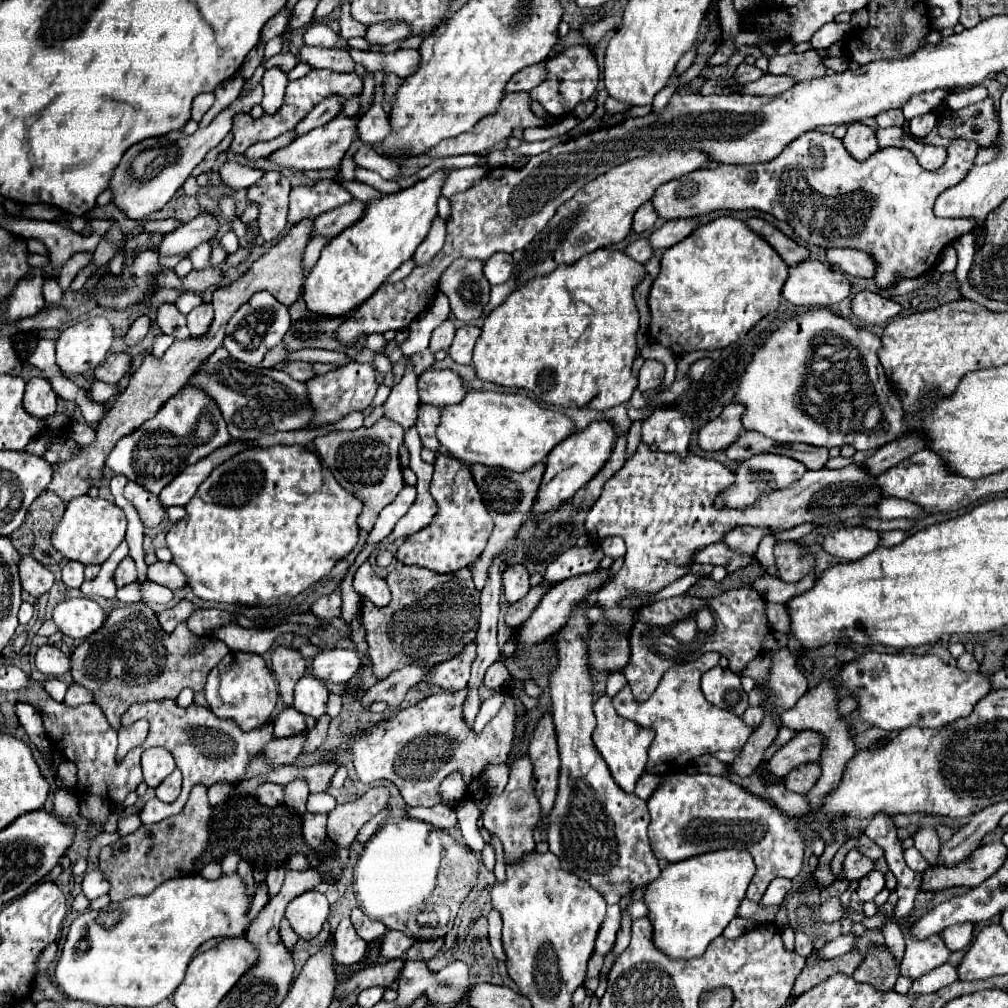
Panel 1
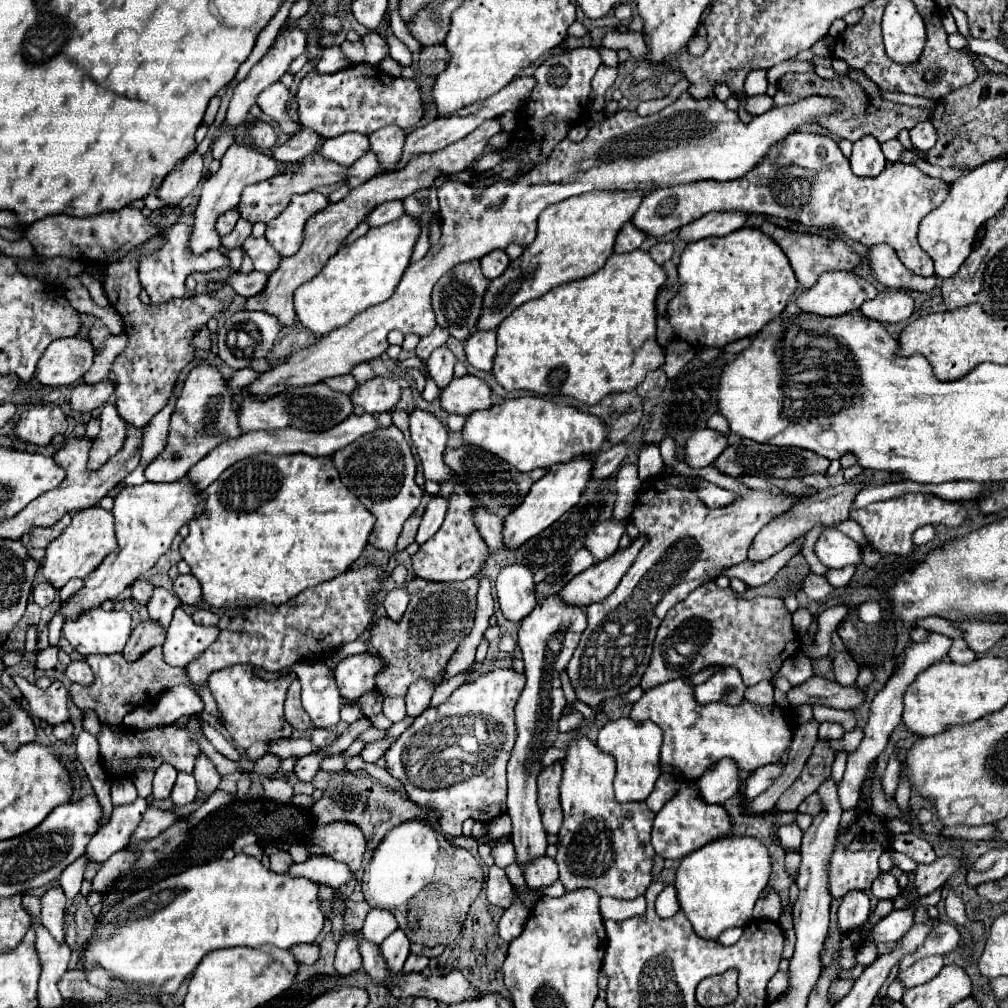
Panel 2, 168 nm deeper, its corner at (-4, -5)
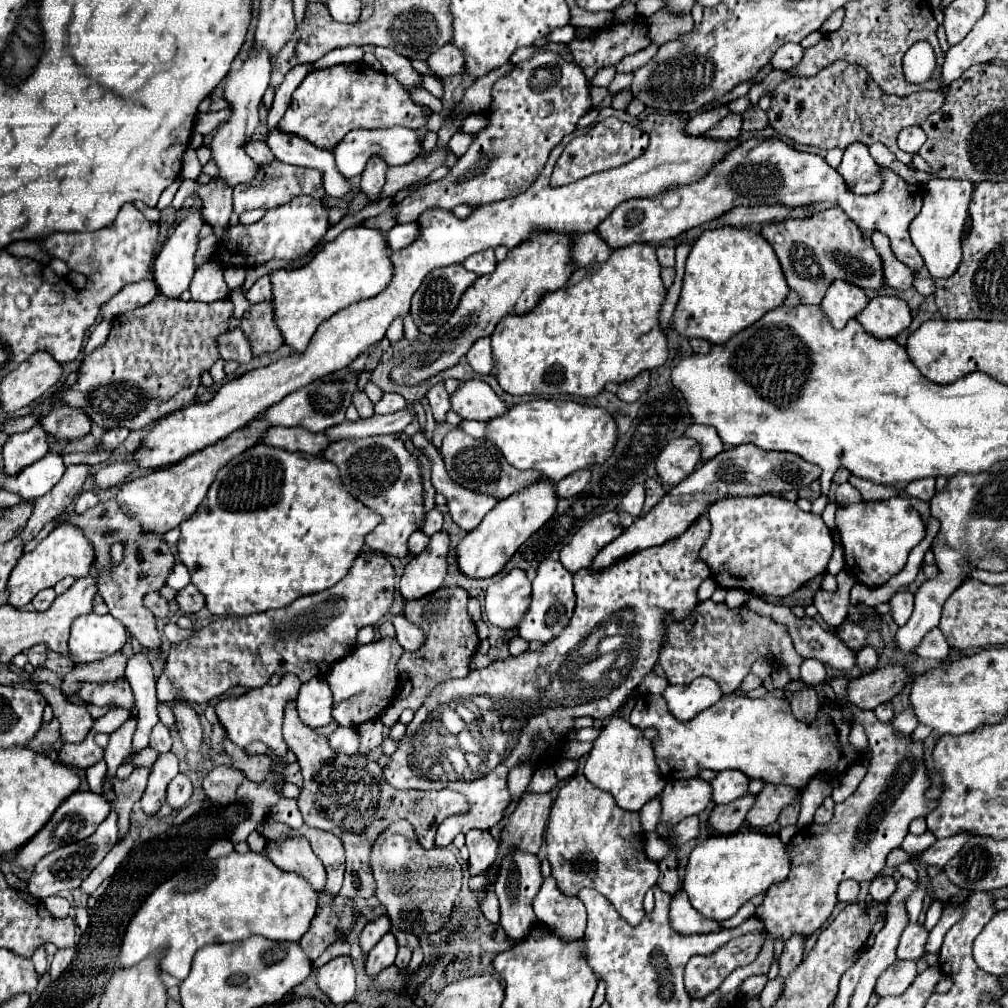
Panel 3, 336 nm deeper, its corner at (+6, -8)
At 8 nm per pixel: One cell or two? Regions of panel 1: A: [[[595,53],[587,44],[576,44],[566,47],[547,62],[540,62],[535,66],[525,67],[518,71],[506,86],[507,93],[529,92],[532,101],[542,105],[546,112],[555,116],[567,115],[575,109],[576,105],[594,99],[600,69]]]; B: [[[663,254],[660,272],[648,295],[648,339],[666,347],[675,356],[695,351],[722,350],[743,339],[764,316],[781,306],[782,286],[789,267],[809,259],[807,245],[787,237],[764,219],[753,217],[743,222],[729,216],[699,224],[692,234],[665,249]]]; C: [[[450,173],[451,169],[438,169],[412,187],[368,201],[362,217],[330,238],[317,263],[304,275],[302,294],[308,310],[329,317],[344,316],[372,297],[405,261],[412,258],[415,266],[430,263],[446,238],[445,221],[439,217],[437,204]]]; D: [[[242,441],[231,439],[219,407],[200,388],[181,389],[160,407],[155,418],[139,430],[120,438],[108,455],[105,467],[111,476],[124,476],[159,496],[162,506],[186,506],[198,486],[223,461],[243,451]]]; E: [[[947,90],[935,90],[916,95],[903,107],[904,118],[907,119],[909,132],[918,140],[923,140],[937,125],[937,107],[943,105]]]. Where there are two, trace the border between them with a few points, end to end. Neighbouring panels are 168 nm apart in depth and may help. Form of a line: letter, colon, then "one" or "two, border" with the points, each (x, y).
A: two, border (546, 62), (544, 80), (528, 91)
B: two, border (745, 221), (768, 243), (789, 266)
C: two, border (438, 216), (431, 223), (431, 227), (413, 252), (412, 257)
D: two, border (231, 440), (203, 458), (186, 466), (159, 495)
E: two, border (935, 112), (919, 114), (908, 121)

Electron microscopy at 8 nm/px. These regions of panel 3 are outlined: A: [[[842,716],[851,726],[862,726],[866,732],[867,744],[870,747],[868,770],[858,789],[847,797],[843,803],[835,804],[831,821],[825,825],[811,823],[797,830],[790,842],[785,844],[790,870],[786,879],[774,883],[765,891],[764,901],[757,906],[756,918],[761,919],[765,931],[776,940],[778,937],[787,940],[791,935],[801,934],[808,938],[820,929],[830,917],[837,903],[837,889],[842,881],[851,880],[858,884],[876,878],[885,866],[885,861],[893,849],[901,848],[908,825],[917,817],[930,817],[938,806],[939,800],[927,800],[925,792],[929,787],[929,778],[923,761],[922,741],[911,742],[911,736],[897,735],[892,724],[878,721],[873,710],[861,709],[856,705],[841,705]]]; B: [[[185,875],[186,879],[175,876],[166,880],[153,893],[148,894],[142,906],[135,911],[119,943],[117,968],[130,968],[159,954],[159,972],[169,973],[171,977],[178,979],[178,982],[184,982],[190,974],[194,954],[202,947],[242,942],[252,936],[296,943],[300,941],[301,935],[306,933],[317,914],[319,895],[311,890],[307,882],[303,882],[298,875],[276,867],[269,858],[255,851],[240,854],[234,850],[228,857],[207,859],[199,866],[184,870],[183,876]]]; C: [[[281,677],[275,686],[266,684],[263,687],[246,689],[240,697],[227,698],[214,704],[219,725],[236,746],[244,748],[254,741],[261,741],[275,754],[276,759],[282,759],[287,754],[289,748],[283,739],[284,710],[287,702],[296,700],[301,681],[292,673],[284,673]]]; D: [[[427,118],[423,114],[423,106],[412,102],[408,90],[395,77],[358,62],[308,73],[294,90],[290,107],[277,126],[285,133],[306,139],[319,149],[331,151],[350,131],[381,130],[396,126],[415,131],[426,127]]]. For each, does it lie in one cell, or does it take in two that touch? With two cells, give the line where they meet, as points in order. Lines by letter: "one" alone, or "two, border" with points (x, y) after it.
A: one
B: one
C: one
D: one

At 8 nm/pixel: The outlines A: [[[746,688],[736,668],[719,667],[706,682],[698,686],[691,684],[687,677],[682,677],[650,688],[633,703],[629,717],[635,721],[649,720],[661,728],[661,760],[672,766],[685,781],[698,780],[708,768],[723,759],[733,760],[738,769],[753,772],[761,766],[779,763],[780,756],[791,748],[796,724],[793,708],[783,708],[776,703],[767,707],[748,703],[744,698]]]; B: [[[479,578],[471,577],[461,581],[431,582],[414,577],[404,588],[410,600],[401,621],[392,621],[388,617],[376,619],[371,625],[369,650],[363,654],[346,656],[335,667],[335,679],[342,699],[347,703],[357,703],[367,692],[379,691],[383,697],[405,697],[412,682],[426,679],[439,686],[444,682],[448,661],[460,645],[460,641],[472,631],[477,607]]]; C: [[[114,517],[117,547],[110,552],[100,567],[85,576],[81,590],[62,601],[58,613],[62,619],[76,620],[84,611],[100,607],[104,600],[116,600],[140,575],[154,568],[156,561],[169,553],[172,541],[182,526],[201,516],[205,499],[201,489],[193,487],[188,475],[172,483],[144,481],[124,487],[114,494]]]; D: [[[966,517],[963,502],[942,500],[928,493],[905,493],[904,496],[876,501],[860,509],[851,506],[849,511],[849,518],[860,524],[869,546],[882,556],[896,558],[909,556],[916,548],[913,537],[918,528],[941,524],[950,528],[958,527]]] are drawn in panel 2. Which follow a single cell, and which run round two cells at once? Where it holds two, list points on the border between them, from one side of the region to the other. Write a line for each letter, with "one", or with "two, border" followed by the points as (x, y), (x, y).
A: two, border (694, 685), (693, 699), (700, 704), (712, 701), (734, 704), (744, 700)
B: two, border (368, 652), (375, 653), (385, 663), (384, 669), (374, 678), (377, 690)
C: one
D: one

